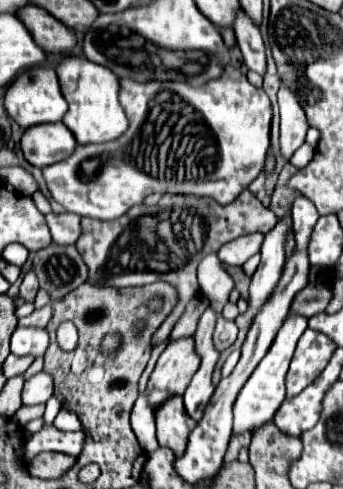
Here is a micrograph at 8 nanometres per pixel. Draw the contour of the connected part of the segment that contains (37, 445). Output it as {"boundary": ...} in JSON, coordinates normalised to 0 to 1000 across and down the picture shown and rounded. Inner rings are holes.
{"boundary":[[[143,869],[79,898],[73,939],[90,943],[120,922],[178,922],[224,935],[242,922],[242,910],[248,910],[242,881],[172,881],[160,877],[160,869]]]}

